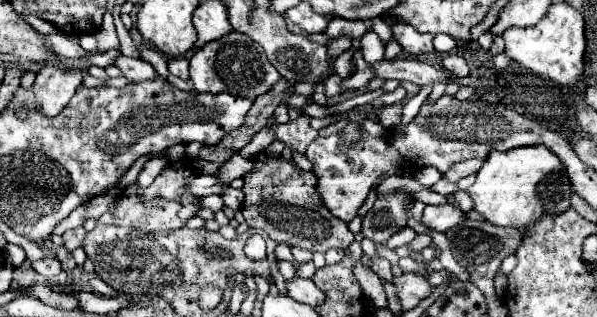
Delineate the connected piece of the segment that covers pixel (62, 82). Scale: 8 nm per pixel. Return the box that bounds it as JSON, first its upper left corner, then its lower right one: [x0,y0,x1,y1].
[34,63,82,117]

